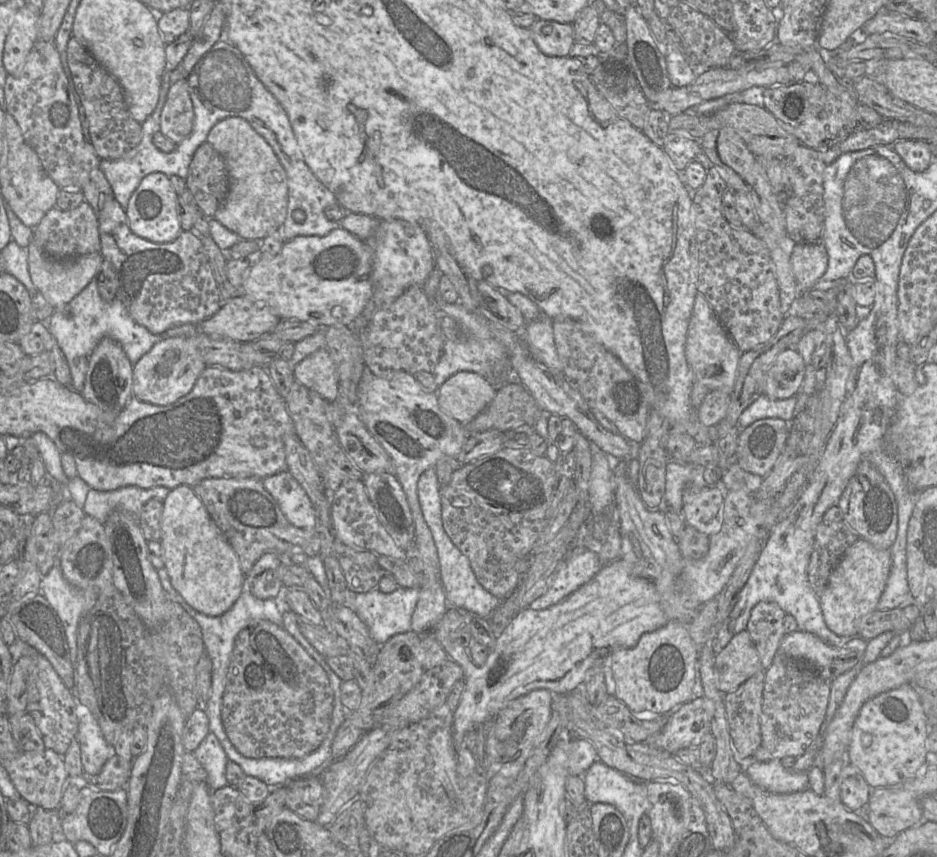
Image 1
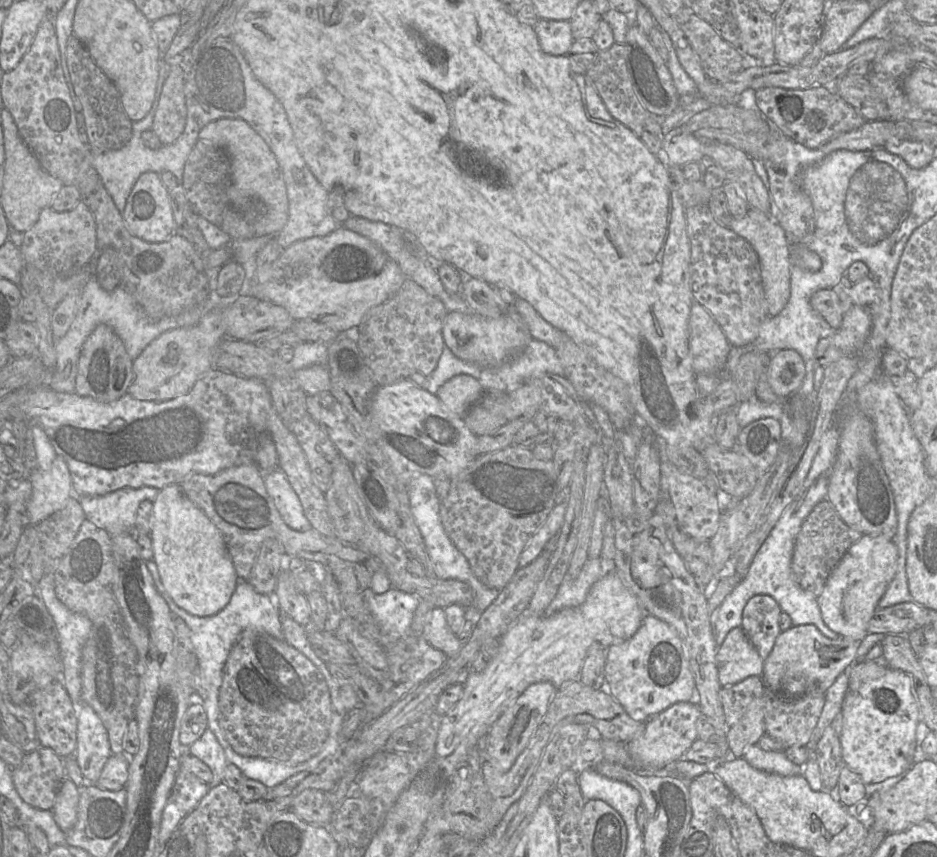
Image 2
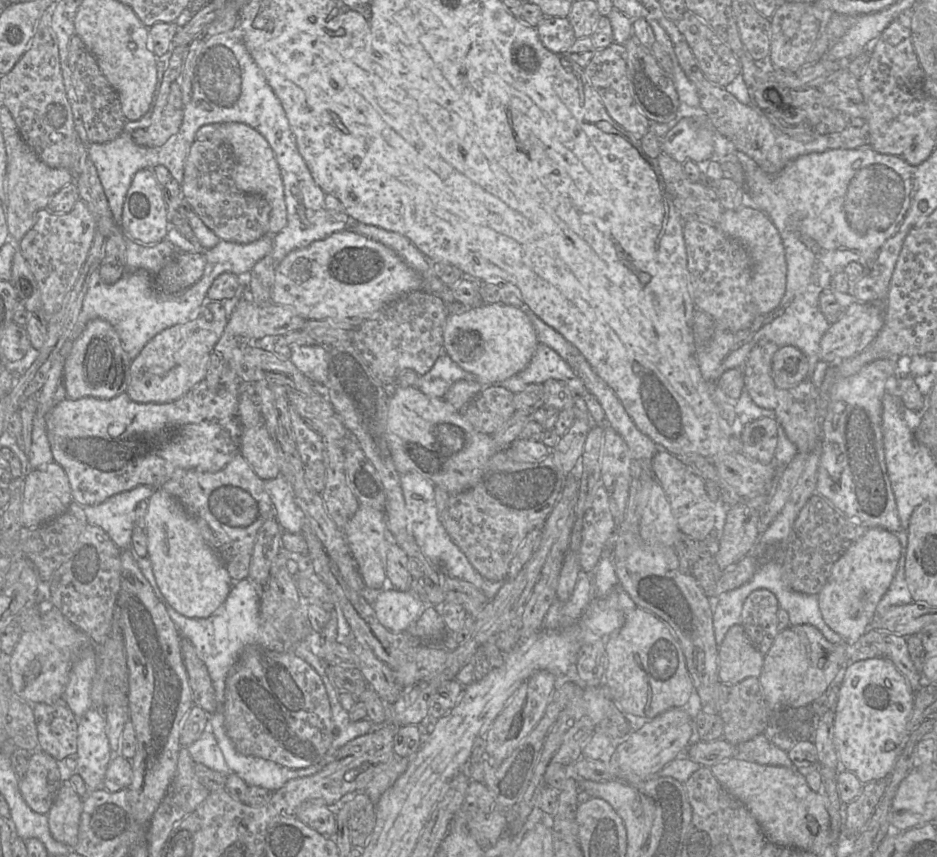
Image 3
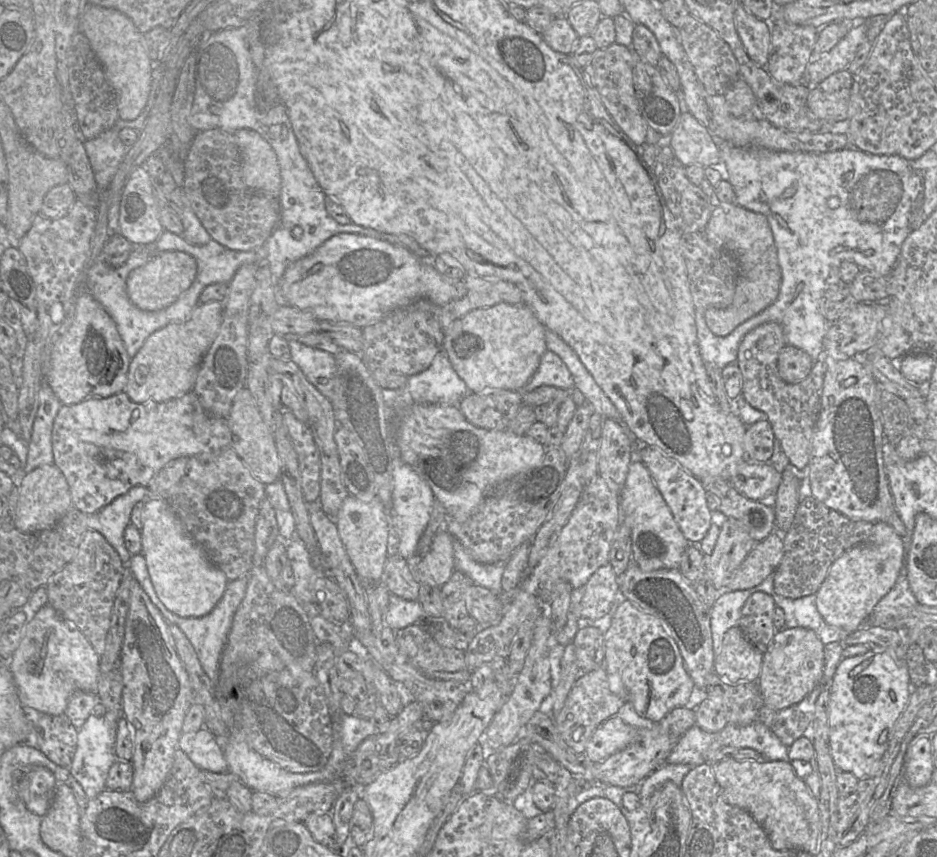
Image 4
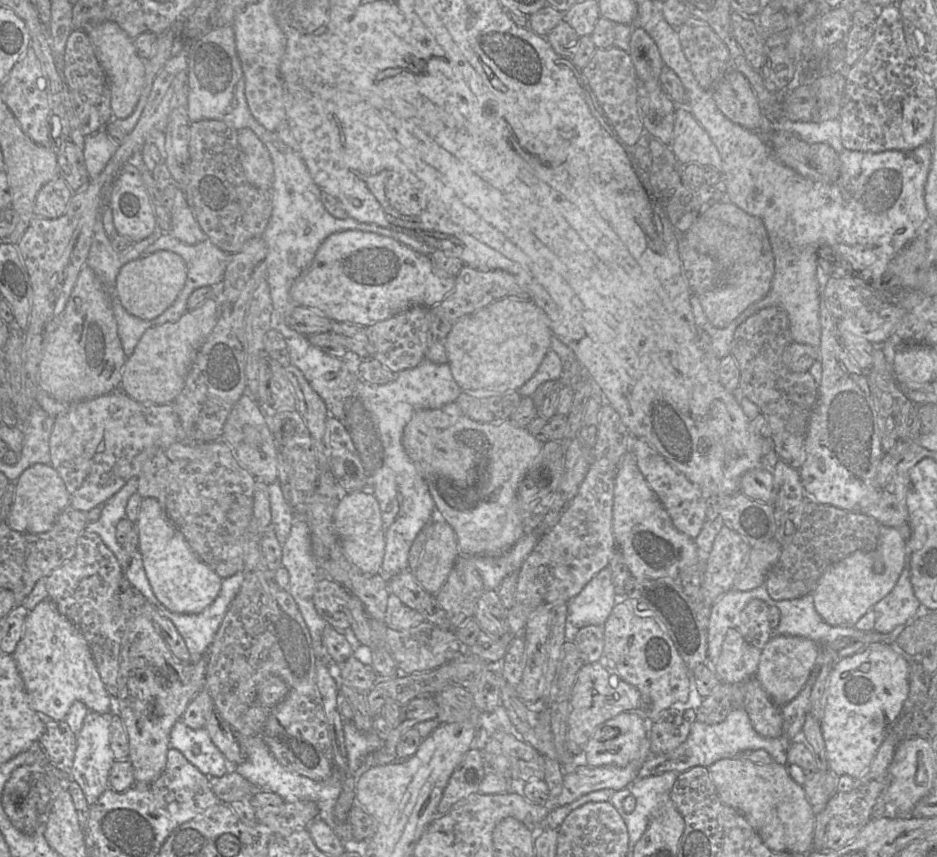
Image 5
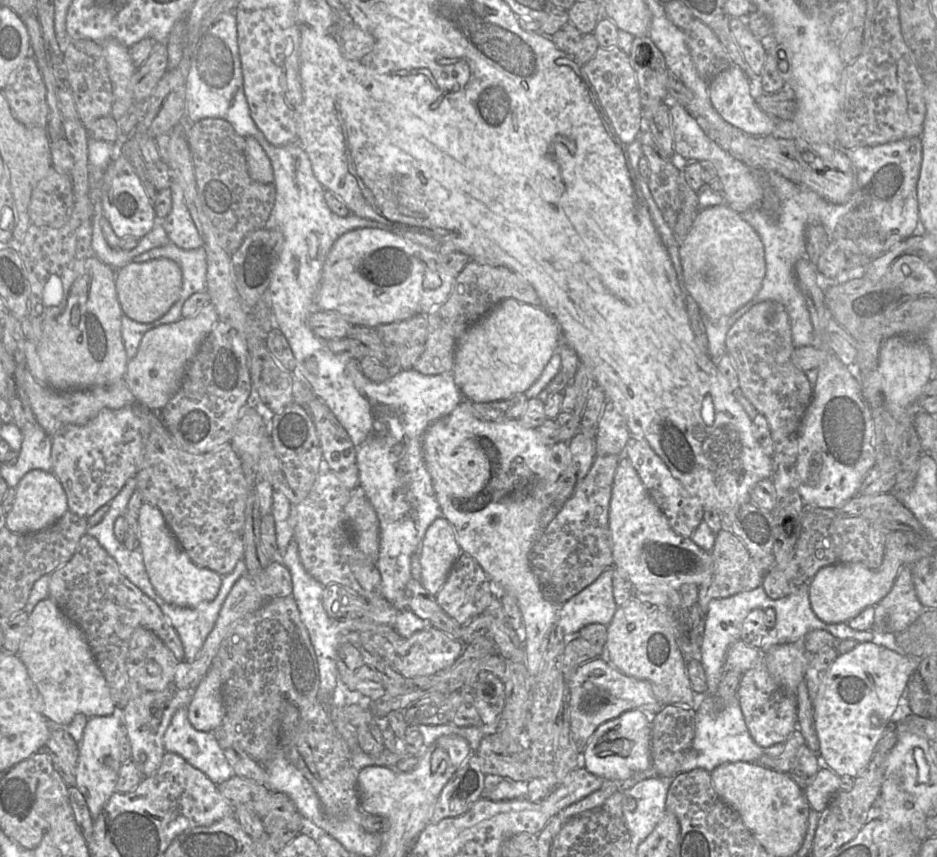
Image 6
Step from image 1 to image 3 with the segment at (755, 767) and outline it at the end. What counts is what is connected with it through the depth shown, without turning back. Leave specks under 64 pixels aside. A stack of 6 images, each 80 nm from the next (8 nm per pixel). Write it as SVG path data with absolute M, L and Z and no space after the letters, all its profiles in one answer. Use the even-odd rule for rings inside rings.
M760 734L739 744L737 749L739 753L735 758L738 760L754 762L760 765L795 768L789 759L788 753L771 743L765 734Z

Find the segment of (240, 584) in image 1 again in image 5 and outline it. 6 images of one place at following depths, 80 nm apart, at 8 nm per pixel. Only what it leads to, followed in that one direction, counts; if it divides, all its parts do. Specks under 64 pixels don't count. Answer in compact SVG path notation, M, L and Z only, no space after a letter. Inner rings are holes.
M154 498L143 499L134 524L137 525L145 572L158 600L174 613L198 614L207 608L218 596L222 579L197 557L160 503Z

